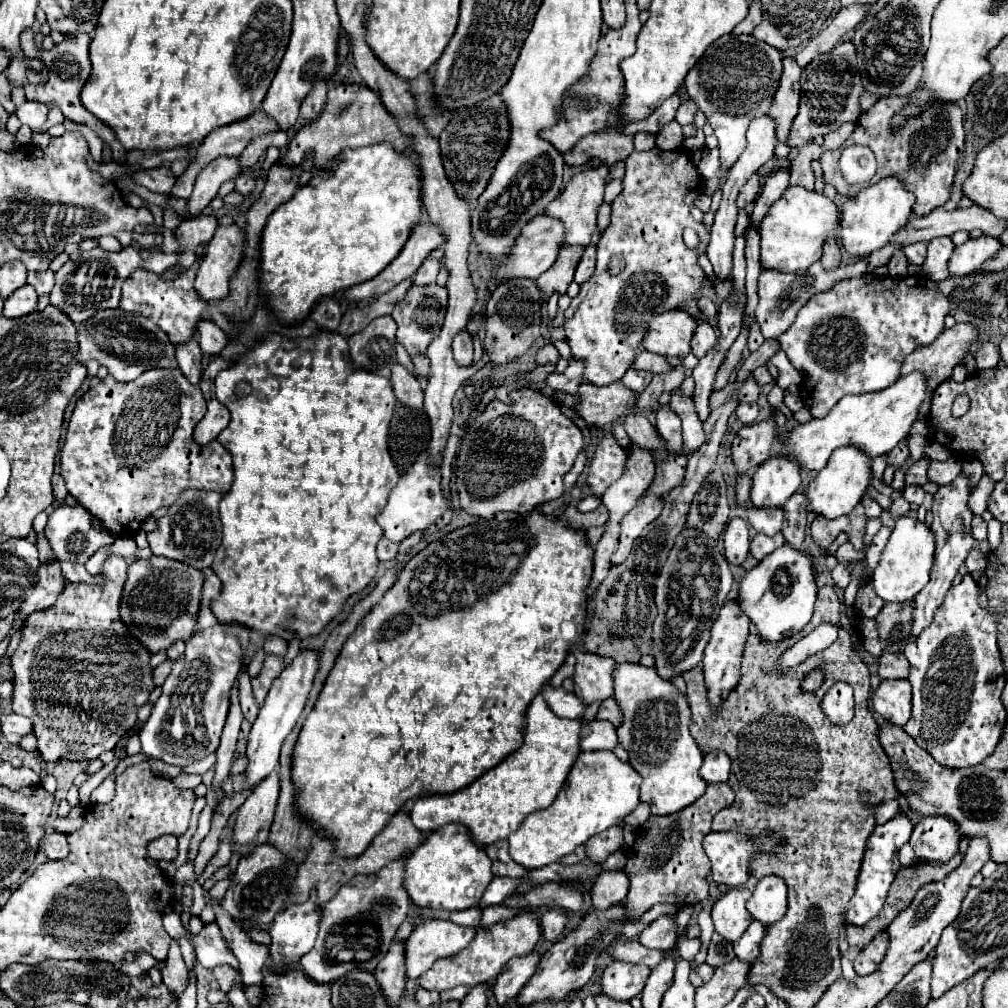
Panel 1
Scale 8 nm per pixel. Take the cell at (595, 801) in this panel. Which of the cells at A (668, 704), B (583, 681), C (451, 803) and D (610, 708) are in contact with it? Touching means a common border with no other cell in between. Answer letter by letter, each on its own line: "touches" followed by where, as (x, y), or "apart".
A: touches (640, 776)
B: apart
C: touches (549, 804)
D: apart

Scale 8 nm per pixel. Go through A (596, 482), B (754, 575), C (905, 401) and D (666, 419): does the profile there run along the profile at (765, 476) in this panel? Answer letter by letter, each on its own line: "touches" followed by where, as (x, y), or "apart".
A: apart
B: apart
C: touches (791, 459)
D: apart

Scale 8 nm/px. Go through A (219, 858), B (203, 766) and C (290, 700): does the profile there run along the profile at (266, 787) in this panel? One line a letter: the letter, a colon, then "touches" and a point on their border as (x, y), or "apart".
A: touches (232, 841)
B: apart
C: touches (264, 777)

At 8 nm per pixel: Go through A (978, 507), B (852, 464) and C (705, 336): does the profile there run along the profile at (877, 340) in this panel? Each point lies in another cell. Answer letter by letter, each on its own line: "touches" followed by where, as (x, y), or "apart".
A: apart
B: apart
C: apart

